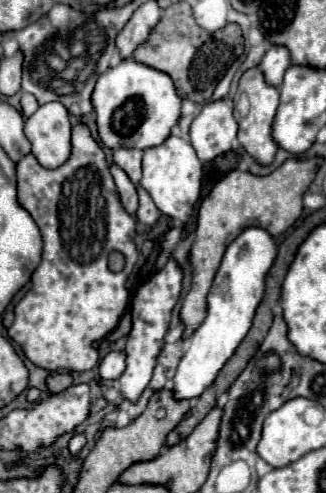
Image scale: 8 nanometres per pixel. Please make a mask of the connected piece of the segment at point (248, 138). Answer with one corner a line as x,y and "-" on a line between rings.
259,67
255,69
249,69
243,73
241,77
241,83
239,83
239,95
245,93
251,107
249,107
249,113
247,115
241,115
237,109
235,109
235,119
239,123
239,133
237,133
237,139
239,143
243,145
243,149
261,165
269,165
277,153
277,143
273,141
271,137
271,125
273,125
273,117
275,117
275,111
277,111
277,105
279,105
279,91
275,87
269,87
263,79
263,73

